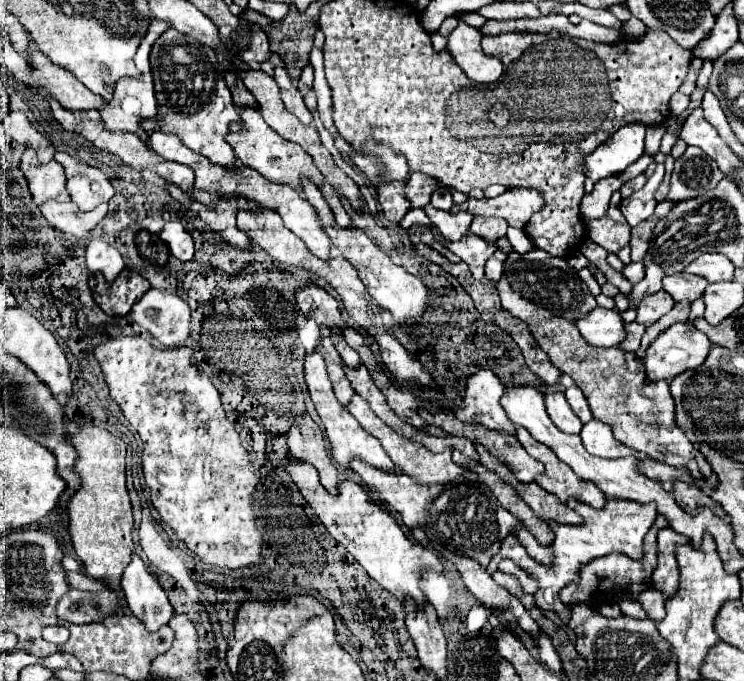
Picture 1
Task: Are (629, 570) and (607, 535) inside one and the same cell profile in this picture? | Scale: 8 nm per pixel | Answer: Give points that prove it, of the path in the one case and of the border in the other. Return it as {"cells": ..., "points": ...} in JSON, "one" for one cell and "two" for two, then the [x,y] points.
{"cells":"two","points":[[581,568],[594,559],[604,557],[604,555],[609,555],[613,552],[624,553],[625,556],[633,560],[643,560],[643,540],[650,529]]}

